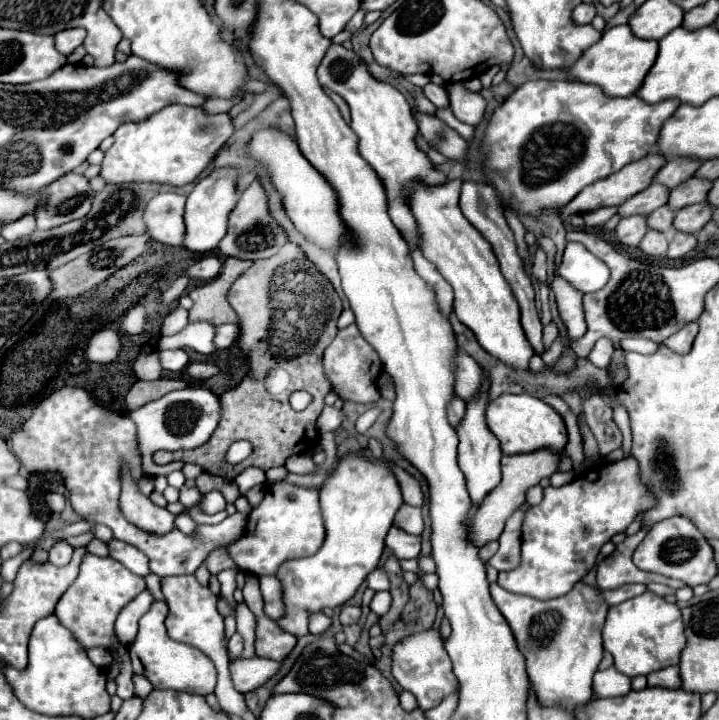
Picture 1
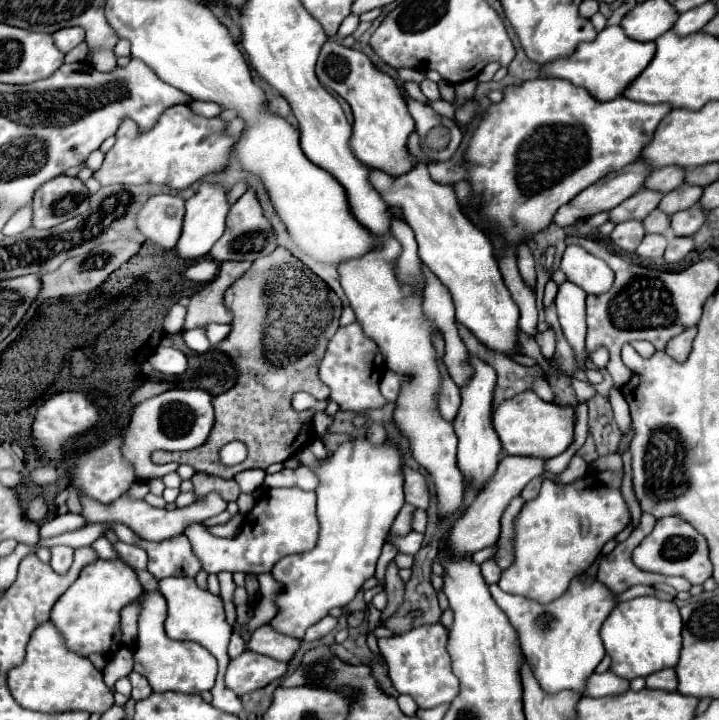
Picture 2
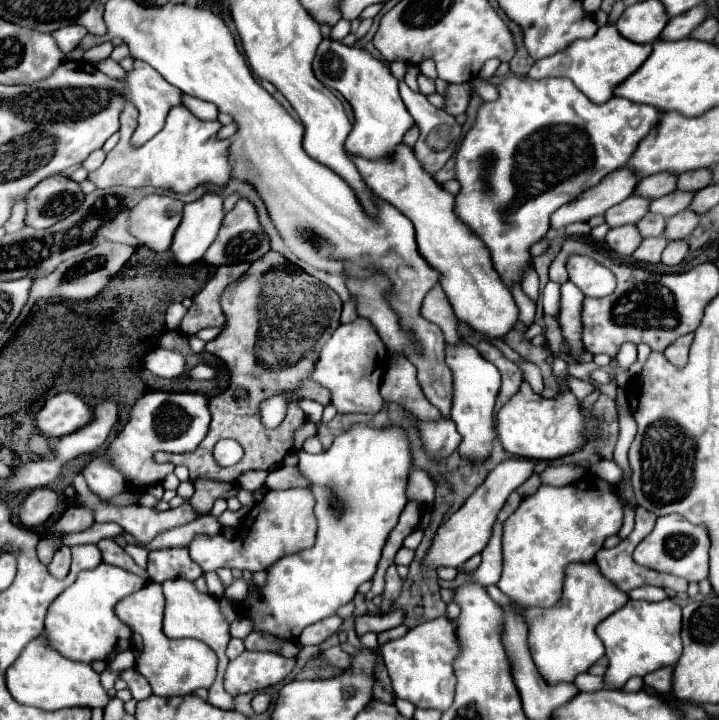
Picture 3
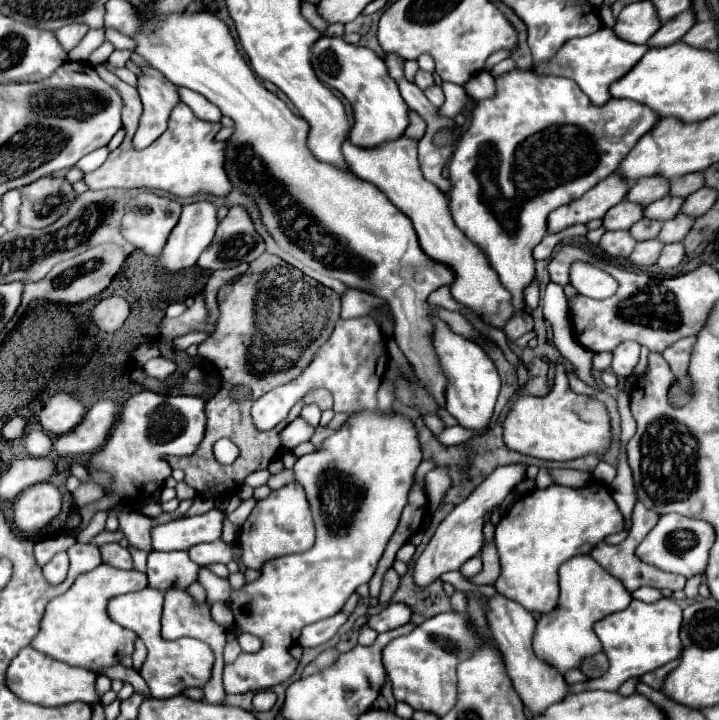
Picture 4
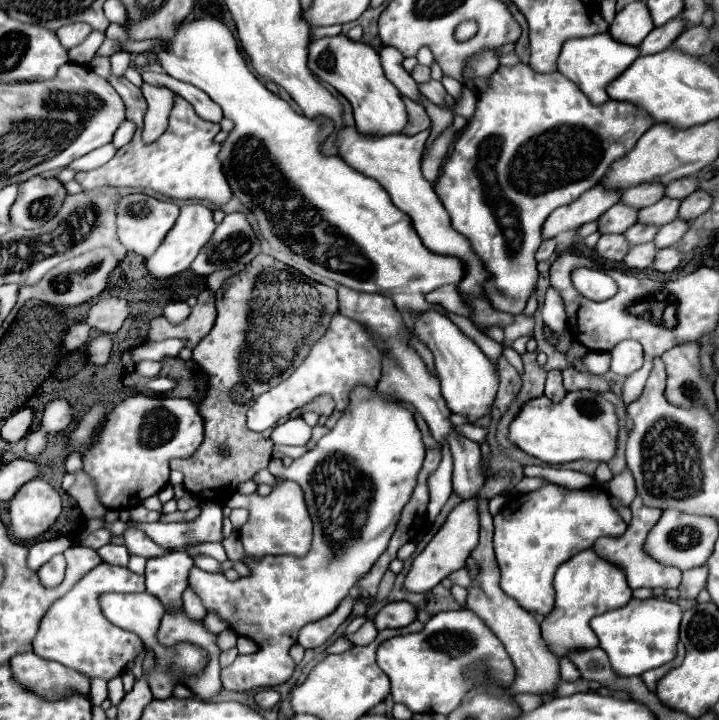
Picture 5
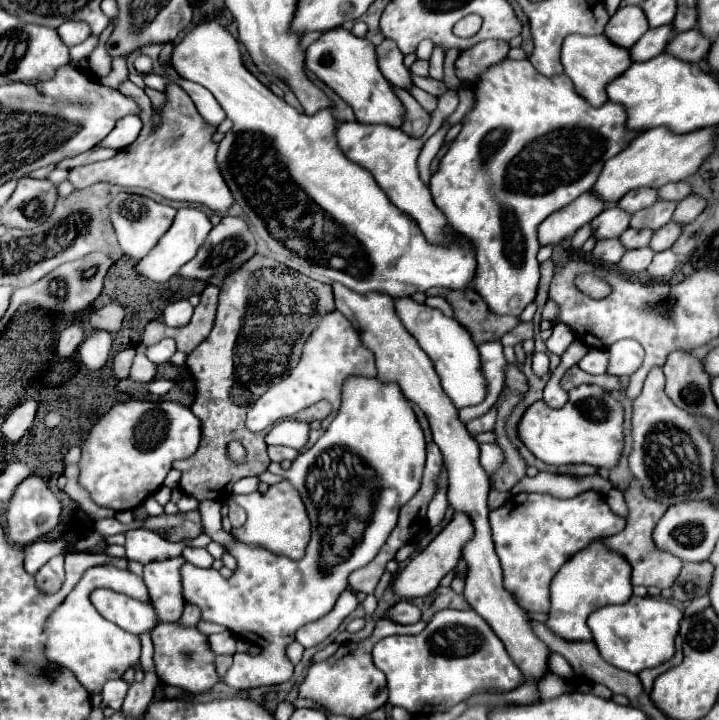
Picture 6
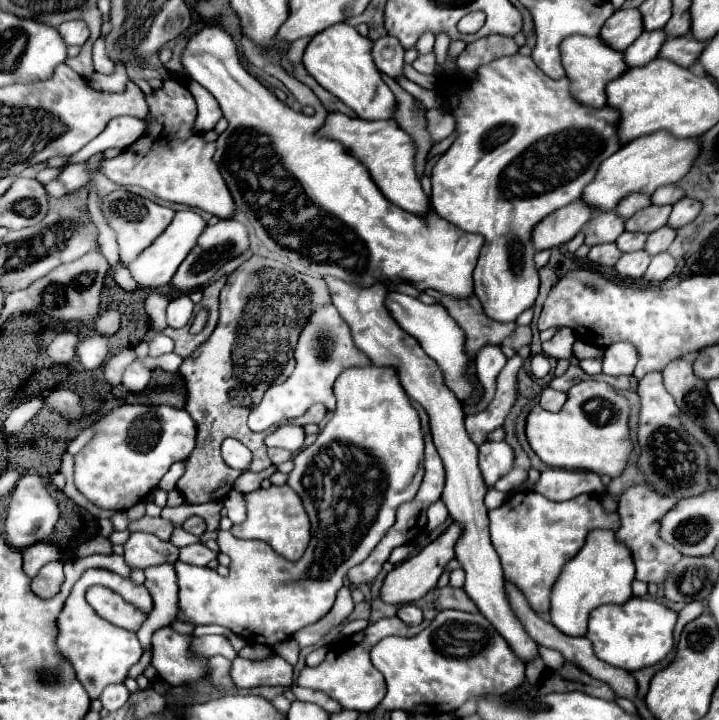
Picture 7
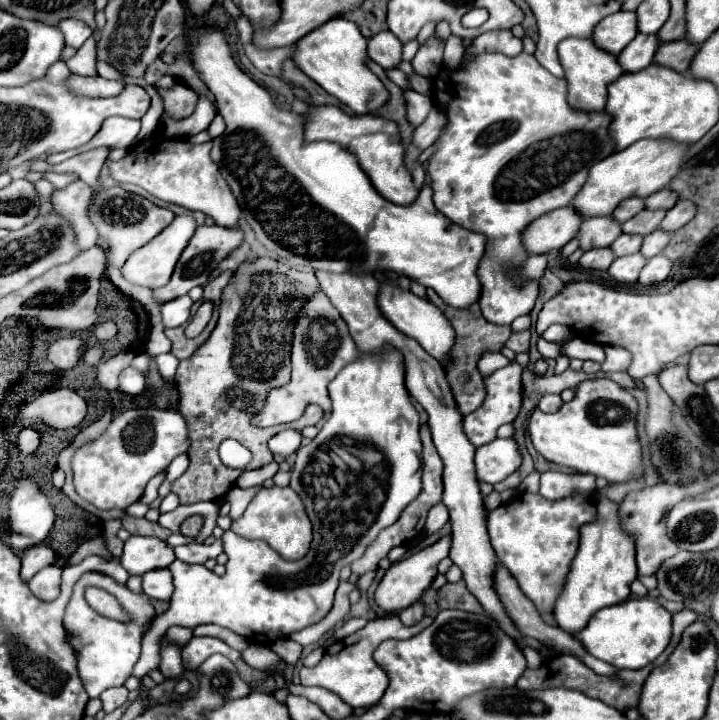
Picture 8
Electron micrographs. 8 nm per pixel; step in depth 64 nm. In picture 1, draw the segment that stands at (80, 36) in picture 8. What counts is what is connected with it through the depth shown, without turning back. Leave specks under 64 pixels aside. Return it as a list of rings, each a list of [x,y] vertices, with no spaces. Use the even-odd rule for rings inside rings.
[[[70,28],[70,30],[64,30],[64,32],[58,32],[54,36],[56,40],[56,50],[62,52],[64,56],[70,56],[86,38],[86,32],[84,28]]]

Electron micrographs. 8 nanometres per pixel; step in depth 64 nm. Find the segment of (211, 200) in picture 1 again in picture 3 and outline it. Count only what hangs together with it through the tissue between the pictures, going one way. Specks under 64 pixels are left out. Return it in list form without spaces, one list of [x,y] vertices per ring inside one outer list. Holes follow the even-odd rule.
[[[206,192],[202,198],[186,204],[180,228],[176,230],[170,248],[176,256],[176,262],[182,266],[190,266],[202,260],[204,252],[218,236],[222,218],[222,196],[214,192]]]

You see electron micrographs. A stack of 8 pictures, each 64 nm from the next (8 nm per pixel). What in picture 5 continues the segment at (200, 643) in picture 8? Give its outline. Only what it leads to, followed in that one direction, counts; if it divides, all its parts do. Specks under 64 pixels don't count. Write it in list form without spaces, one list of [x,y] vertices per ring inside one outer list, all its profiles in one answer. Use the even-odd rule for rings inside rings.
[[[230,628],[218,634],[218,644],[220,644],[220,648],[222,648],[222,650],[228,650],[228,648],[236,646],[236,640],[238,640],[238,634],[236,634],[236,632],[232,632]]]

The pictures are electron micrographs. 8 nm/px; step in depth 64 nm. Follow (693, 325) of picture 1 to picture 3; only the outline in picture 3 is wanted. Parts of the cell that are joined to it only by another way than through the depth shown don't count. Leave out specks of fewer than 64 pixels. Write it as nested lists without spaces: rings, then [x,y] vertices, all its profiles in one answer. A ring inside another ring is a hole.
[[[684,334],[680,338],[676,338],[664,352],[664,356],[676,364],[676,366],[684,366],[688,362],[688,350],[690,350],[690,344],[692,344],[692,338],[694,334]]]

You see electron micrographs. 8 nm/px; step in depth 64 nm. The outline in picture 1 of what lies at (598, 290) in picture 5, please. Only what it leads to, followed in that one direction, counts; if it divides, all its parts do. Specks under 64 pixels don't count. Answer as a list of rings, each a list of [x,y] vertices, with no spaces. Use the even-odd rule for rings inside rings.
[[[568,242],[558,272],[582,294],[600,290],[608,282],[608,266],[596,260],[580,242]]]

